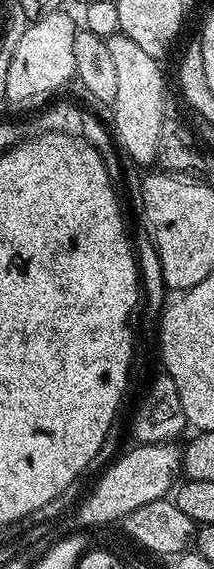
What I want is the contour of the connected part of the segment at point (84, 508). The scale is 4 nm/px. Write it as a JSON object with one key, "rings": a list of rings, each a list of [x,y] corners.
{"rings":[[[171,441],[157,444],[136,444],[133,449],[111,464],[82,503],[79,509],[80,523],[91,527],[113,521],[117,523],[145,503],[161,499],[162,496],[159,494],[159,449],[171,449],[174,444]]]}

